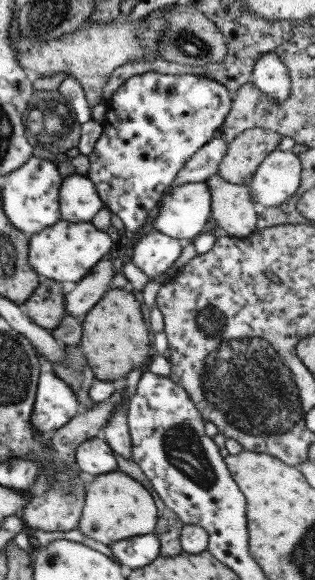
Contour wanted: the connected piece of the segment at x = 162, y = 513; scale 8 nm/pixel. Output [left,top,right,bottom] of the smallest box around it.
[148,486,184,556]

